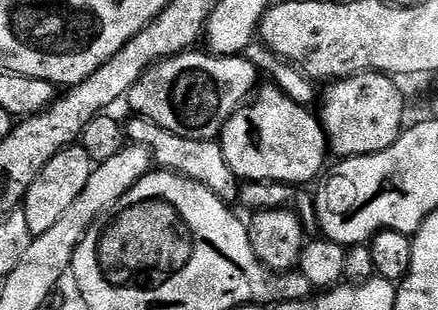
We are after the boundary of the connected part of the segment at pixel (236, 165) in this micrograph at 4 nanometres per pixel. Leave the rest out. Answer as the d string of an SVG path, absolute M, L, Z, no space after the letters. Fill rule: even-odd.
M268 84L262 90L255 95L256 102L254 98L232 115L218 139L237 179L289 184L308 184L304 182L311 178L319 179L325 169L324 154L329 153L328 140L319 117L309 107L287 98L275 84Z

